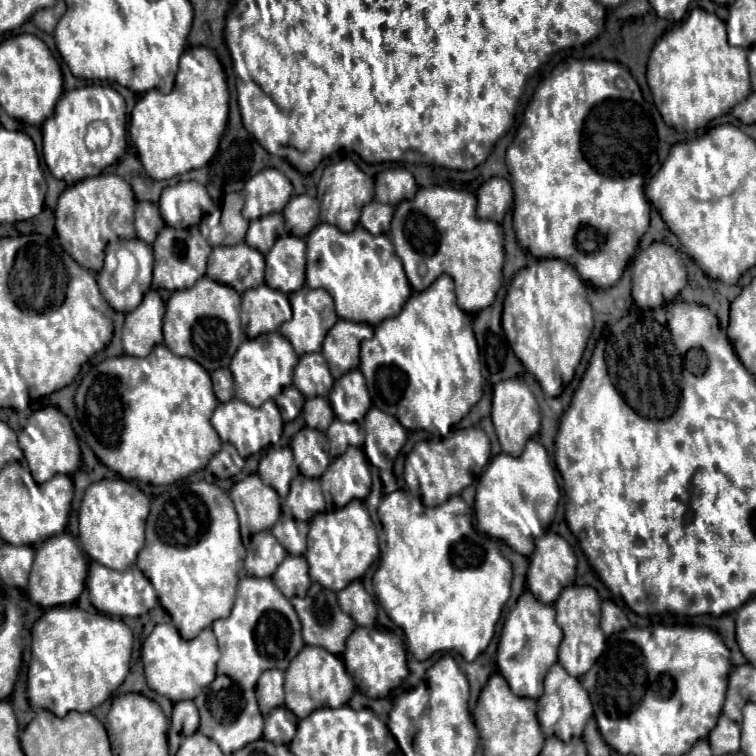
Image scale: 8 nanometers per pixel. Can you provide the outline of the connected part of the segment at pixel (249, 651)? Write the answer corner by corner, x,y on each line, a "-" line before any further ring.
258,577
240,579
232,613
226,619
214,621
212,631
216,633
218,647
222,653
222,659
218,661
218,673
236,679
240,687
248,689
256,687
256,681
262,671
266,669
284,671
304,647
300,619
292,603
284,595
280,595
280,589
272,583
272,579

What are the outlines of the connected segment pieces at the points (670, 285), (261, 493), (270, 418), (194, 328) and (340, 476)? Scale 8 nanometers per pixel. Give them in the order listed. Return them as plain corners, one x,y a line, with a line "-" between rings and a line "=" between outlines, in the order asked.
652,243
646,251
638,253
632,263
632,299
642,309
656,309
678,297
686,287
686,267
678,251
668,243
=
252,473
230,489
230,499
240,517
244,535
268,531
280,517
280,497
=
230,399
226,403
220,403
212,415
212,427
216,429
220,439
232,443
238,449
240,457
244,459
268,445
276,445
282,435
282,425
284,423
282,423
280,409
276,407
274,401
268,401
262,407
250,407
240,399
=
208,277
196,281
194,287
174,291
166,303
164,345
180,357
190,357
206,371
228,367
232,355
244,341
240,323
240,293
228,285
=
348,447
344,455
332,459
320,477
322,489
330,493
336,507
344,507
352,499
366,499
370,493
370,467
362,449

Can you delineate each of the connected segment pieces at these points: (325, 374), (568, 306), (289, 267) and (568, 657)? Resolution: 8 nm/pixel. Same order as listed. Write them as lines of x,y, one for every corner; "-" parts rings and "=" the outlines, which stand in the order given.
320,353
300,357
300,363
296,365
296,371
294,371
294,385
306,397
326,395
332,389
334,379
330,377
330,371
322,369
324,363
326,361
324,361
324,357
=
540,259
520,269
504,299
502,327
509,347
522,361
522,365
538,379
542,391
550,397
560,395
572,381
594,327
592,307
586,299
586,285
582,283
580,275
576,275
576,269
562,259
=
280,237
266,255
266,285
282,293
298,291
304,285
306,243
300,237
=
570,585
560,593
560,619
558,619
558,601
554,603
556,607
556,621
560,623
564,631
564,639
560,645
558,653
558,663
572,675
572,677
582,677
592,663
606,650
606,639
600,629
600,595
594,587
578,587

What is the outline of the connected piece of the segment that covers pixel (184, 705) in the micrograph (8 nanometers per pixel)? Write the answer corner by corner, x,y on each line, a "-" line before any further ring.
180,701
174,705
174,713
172,713
172,727
188,737
192,733
196,733
200,725
200,717
198,717
198,711
196,711
196,705
192,701

